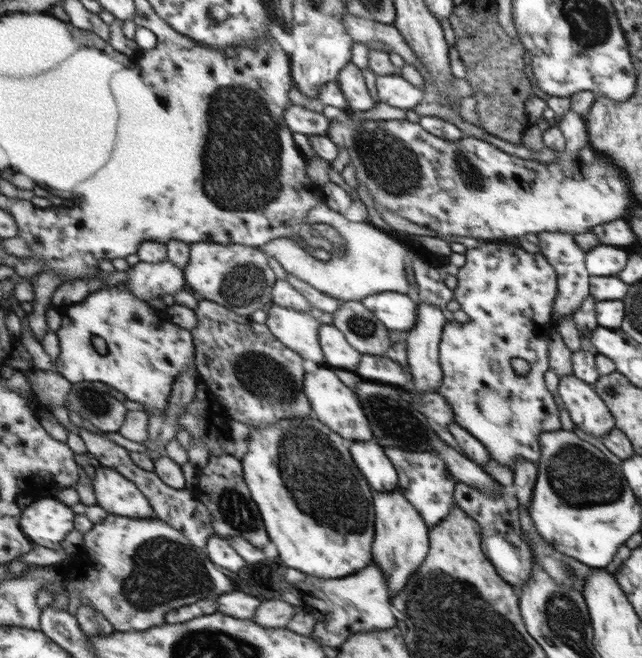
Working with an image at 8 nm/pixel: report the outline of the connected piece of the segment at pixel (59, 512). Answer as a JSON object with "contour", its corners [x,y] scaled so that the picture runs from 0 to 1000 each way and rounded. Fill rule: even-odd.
{"contour":[[[62,754],[39,772],[37,809],[51,825],[95,837],[97,824],[118,802],[118,783],[109,767],[87,754]]]}

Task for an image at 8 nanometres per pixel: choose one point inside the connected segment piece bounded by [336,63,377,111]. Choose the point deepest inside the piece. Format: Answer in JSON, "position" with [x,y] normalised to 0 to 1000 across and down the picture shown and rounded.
{"position":[547,122]}

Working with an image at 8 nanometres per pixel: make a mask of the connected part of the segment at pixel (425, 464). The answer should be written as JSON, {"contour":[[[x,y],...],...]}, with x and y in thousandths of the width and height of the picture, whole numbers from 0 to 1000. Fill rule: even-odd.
{"contour":[[[598,678],[611,702],[617,702],[617,714],[623,714],[621,742],[632,749],[642,767],[659,783],[660,792],[671,802],[696,790],[709,769],[709,739],[713,729],[699,714],[696,704],[685,696],[685,690],[673,687],[648,687],[620,678]]]}

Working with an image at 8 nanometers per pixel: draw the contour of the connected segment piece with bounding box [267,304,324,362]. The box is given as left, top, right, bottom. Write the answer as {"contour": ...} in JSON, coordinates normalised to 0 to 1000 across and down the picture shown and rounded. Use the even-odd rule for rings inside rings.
{"contour":[[[430,462],[424,465],[427,468],[419,474],[421,486],[416,494],[427,508],[442,520],[441,523],[455,526],[464,538],[474,538],[474,547],[502,550],[505,541],[495,523],[495,480],[489,483],[483,470],[464,473]]]}

